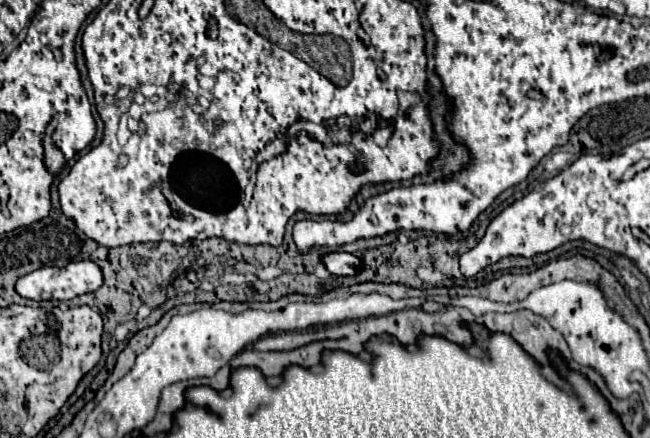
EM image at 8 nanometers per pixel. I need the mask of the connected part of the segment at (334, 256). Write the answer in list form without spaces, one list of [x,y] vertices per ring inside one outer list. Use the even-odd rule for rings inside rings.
[[[327,253],[323,257],[323,263],[333,275],[345,275],[345,277],[353,277],[361,267],[361,259],[351,253]]]

